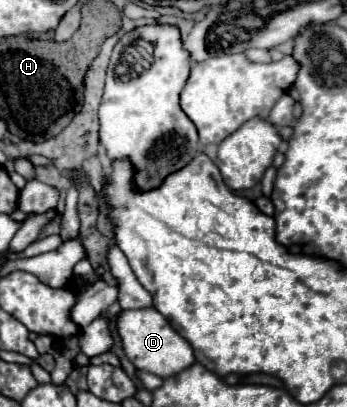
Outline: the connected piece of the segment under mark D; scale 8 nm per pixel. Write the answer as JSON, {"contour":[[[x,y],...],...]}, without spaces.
{"contour":[[[155,308],[121,310],[119,318],[117,318],[117,334],[121,338],[121,344],[123,344],[127,358],[135,364],[135,368],[151,372],[159,378],[175,376],[195,362],[191,344],[185,338],[181,338],[171,328],[167,318],[163,318],[163,314],[159,314]]]}

